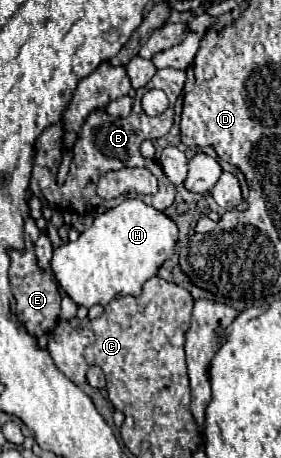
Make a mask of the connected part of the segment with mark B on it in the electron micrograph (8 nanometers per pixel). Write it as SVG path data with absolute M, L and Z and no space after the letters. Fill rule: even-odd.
M163 68L163 70L157 70L155 76L149 80L147 86L139 88L139 98L135 100L135 106L131 110L131 114L127 118L111 118L105 110L95 110L89 114L89 118L85 120L85 124L81 126L79 134L77 134L77 140L75 140L75 146L73 146L73 158L71 158L71 166L69 166L69 176L67 176L67 182L63 186L57 184L55 176L57 176L57 162L55 162L55 142L49 142L49 134L47 130L35 140L35 158L33 158L33 174L31 174L31 184L29 184L29 190L33 196L45 200L47 204L55 206L57 210L73 210L77 214L89 214L93 212L97 206L105 206L105 208L113 208L117 206L119 202L113 200L113 202L105 202L97 196L95 192L95 186L97 186L97 180L101 174L109 172L109 170L121 170L123 166L145 166L149 168L157 180L159 180L159 192L155 196L143 196L145 204L157 208L157 210L165 210L173 204L175 200L175 186L167 180L167 176L163 174L161 166L157 166L155 160L147 160L139 154L139 146L143 140L147 138L161 138L169 132L169 128L173 126L173 106L175 106L175 100L177 96L181 94L183 90L183 84L185 84L185 72L183 70L175 70L175 68ZM149 88L163 88L163 92L167 94L169 98L169 108L151 118L143 112L141 108L141 96L149 90Z

